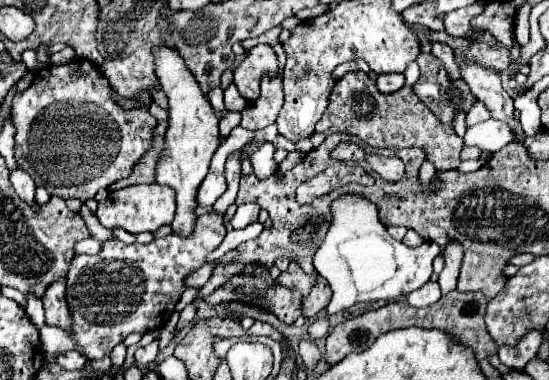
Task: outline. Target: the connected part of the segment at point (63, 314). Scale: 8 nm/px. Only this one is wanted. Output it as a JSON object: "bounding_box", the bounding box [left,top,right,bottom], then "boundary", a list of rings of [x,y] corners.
{"bounding_box":[42,279,70,327],"boundary":[[[58,279],[56,283],[50,283],[48,291],[44,291],[42,295],[42,303],[44,303],[44,311],[46,311],[46,323],[54,323],[60,327],[68,327],[70,325],[70,311],[64,299],[64,279]]]}

